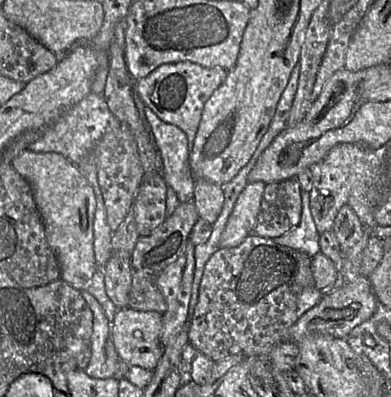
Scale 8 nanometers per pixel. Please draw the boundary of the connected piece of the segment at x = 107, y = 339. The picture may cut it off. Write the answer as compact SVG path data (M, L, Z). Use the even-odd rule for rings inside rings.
M81 291L93 312L93 332L90 342L91 356L84 368L85 373L93 378L105 379L124 375L124 363L118 356L112 338L112 322L109 321L98 301L88 292Z

